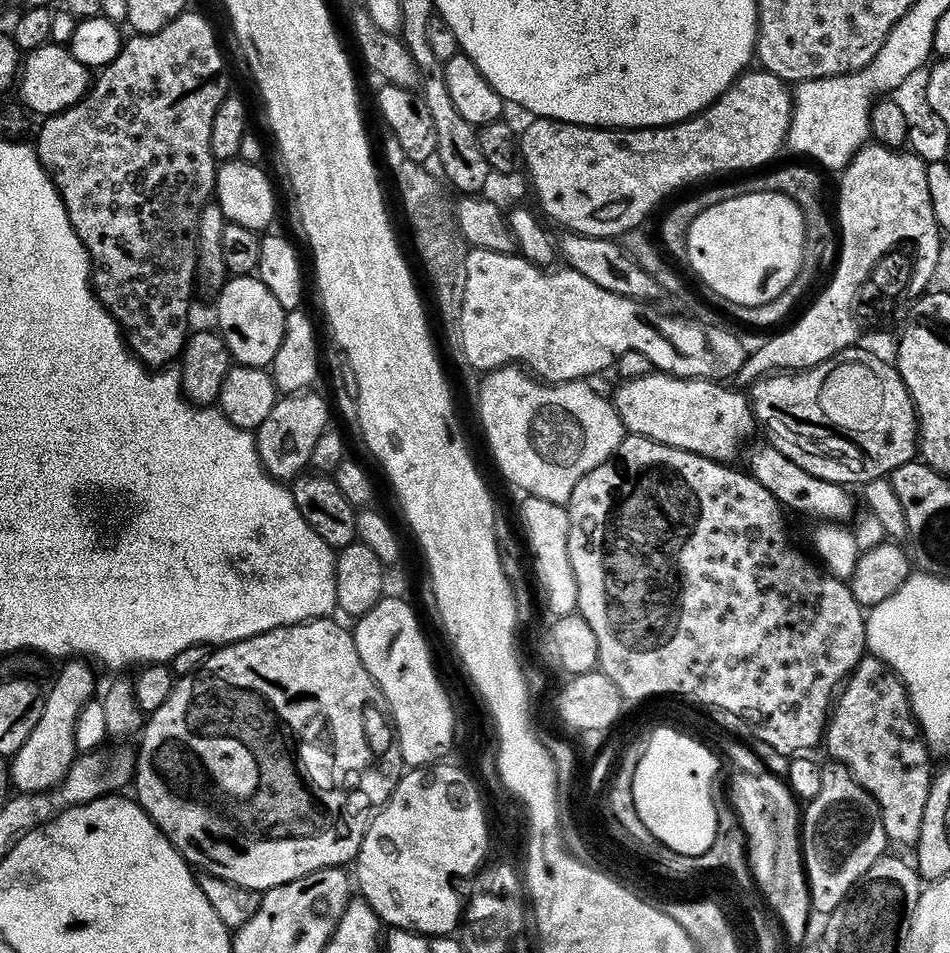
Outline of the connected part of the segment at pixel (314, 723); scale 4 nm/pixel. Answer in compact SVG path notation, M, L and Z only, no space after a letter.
M321 618L319 620L306 620L303 624L287 624L284 628L275 628L269 632L263 632L245 640L235 640L232 644L226 644L209 651L206 662L202 662L202 666L194 674L179 677L173 683L166 702L162 702L162 706L158 706L158 710L154 710L147 717L146 723L138 736L138 739L140 739L140 748L138 747L138 751L136 752L136 774L134 777L134 789L136 788L136 793L134 793L134 799L137 804L142 806L142 810L146 810L146 814L150 814L152 821L164 831L168 841L182 853L184 859L188 861L193 869L200 872L209 872L226 882L234 882L238 886L263 894L269 888L282 886L286 882L294 882L294 878L302 878L314 870L339 868L347 865L347 860L348 863L355 861L358 850L362 846L362 838L366 834L368 824L371 823L374 813L385 801L382 798L381 792L378 791L376 775L366 767L368 764L368 748L364 748L364 734L360 732L360 703L363 702L364 696L368 696L368 691L374 685L370 674L366 670L366 666L362 666L362 658L358 658L358 650L354 646L354 638L351 631L347 627L344 629L342 625L335 624L334 621L335 619L332 618Z

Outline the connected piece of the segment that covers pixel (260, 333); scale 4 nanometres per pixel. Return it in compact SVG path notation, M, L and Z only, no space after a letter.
M229 275L220 288L216 300L216 324L220 336L226 342L228 352L236 364L245 364L251 368L267 369L272 363L278 346L282 346L284 337L284 308L278 306L274 294L266 290L260 277Z

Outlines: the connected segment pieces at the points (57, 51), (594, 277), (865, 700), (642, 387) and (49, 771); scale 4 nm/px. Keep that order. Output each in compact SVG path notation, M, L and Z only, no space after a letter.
M49 42L38 46L21 59L18 69L18 100L29 113L37 112L37 117L53 116L77 104L88 93L93 79L90 69L78 62L71 51L62 50L61 45Z
M565 231L564 237L558 240L558 252L563 263L573 268L582 278L590 278L594 286L602 286L602 290L610 290L610 294L622 294L631 300L643 300L656 302L662 296L658 282L638 262L634 262L631 256L615 239L606 236L583 236L577 232Z
M866 654L858 662L858 666L844 681L842 687L837 691L836 699L830 709L828 718L828 726L824 729L824 738L822 741L823 747L828 747L828 752L833 761L837 764L844 764L850 770L850 774L855 778L860 785L868 791L869 794L878 802L880 813L882 814L882 826L886 830L889 841L895 844L908 844L908 846L915 845L918 834L922 830L922 810L926 810L926 798L928 792L932 788L932 778L934 775L934 767L932 768L933 757L928 751L927 744L924 743L924 737L920 730L920 725L916 723L912 707L908 701L908 695L904 689L904 684L897 678L896 673L892 669L887 668L877 656Z
M649 370L646 375L633 380L621 379L616 393L611 393L610 399L616 407L625 429L631 435L645 436L654 442L662 442L666 446L674 446L682 450L690 450L699 456L711 460L732 462L740 452L740 440L744 440L752 431L757 431L756 417L752 414L749 397L744 396L735 387L714 380L691 380L681 376L669 376L666 372Z
M68 658L61 664L64 665L61 666L52 689L48 688L44 696L44 709L34 725L34 730L30 731L30 736L22 743L21 748L10 757L10 784L17 793L50 790L54 785L62 782L62 778L76 761L78 749L74 738L74 726L78 722L78 714L82 706L86 706L88 701L93 699L95 692L92 691L96 688L96 676L92 673L93 665L87 659Z

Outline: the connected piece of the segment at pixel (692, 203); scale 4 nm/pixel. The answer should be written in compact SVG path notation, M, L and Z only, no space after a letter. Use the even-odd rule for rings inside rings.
M807 163L804 164L788 164L785 168L773 167L771 170L768 170L773 170L773 172L765 171L763 174L752 174L749 175L752 176L749 180L736 180L733 184L712 184L709 188L704 188L701 192L696 192L693 196L688 196L685 200L678 201L660 220L659 243L663 245L665 249L683 249L686 244L688 227L692 219L698 214L702 214L702 210L706 210L710 206L714 206L726 198L741 196L743 192L781 192L791 198L791 200L802 210L806 225L806 240L810 245L811 251L812 248L816 252L828 252L831 248L833 251L834 220L830 215L829 209L828 212L824 209L824 184L820 181L819 176L821 173L817 171L815 167L809 166ZM807 166L813 169L807 168ZM764 174L765 176L760 176Z

